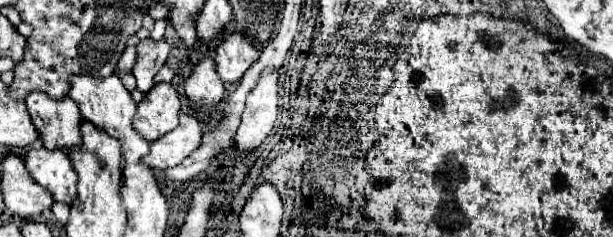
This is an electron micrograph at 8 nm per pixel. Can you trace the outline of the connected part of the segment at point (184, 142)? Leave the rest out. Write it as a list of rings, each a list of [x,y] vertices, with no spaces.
[[[180,115],[178,129],[166,133],[152,143],[150,153],[142,159],[152,169],[168,169],[180,165],[194,149],[200,147],[202,127],[192,115]]]

